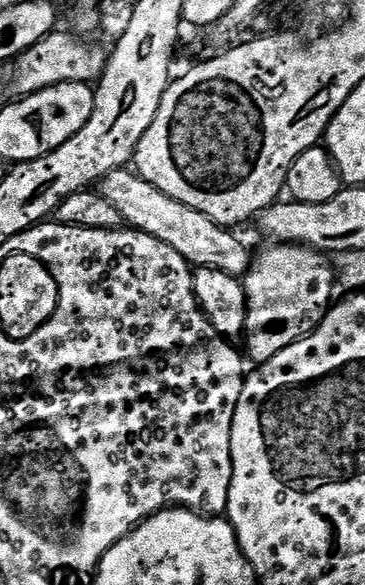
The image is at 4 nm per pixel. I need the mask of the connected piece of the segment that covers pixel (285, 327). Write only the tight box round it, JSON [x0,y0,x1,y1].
[244,242,336,365]

